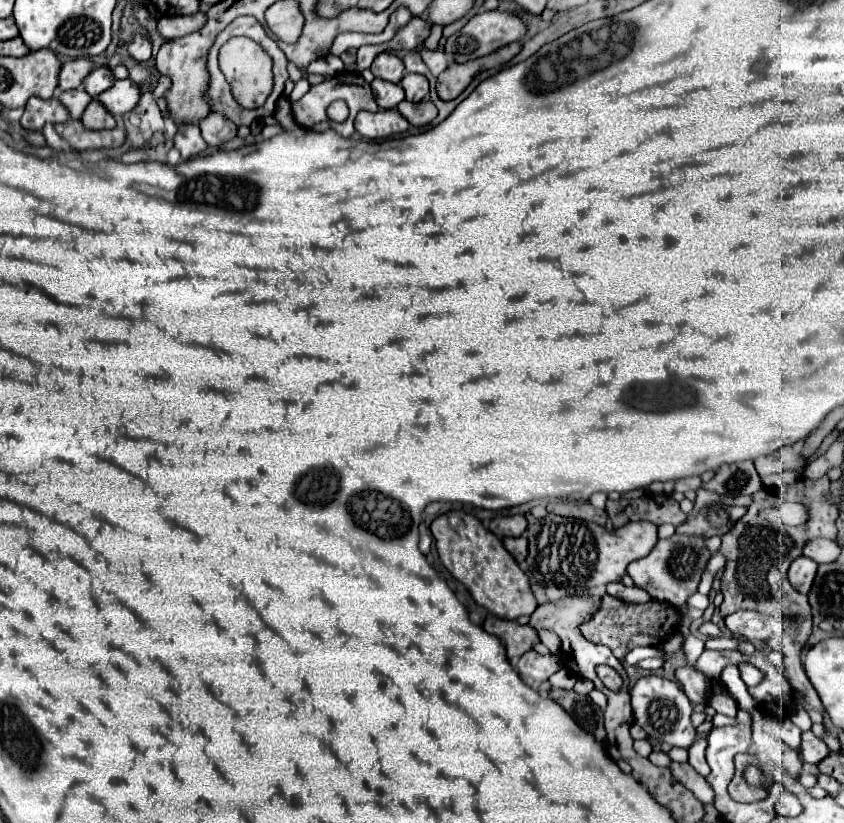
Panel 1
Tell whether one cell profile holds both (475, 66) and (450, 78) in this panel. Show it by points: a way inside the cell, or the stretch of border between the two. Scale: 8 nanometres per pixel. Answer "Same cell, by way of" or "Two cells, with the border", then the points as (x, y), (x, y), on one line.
Same cell, by way of (462, 74)

